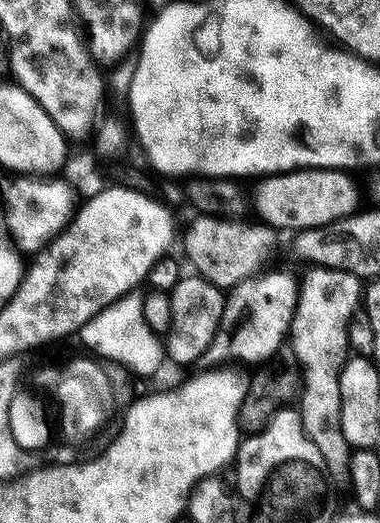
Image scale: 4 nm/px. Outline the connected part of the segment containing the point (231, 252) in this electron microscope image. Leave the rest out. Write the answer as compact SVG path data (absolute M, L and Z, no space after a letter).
M209 215L195 216L195 221L186 229L186 234L181 234L180 249L186 252L186 257L190 260L190 265L197 276L202 277L208 283L212 283L216 288L229 291L241 281L247 281L250 277L257 277L259 273L267 268L266 265L274 257L274 248L278 245L279 234L271 226L265 223L258 225L246 225L243 220L229 221L227 217L211 217Z

